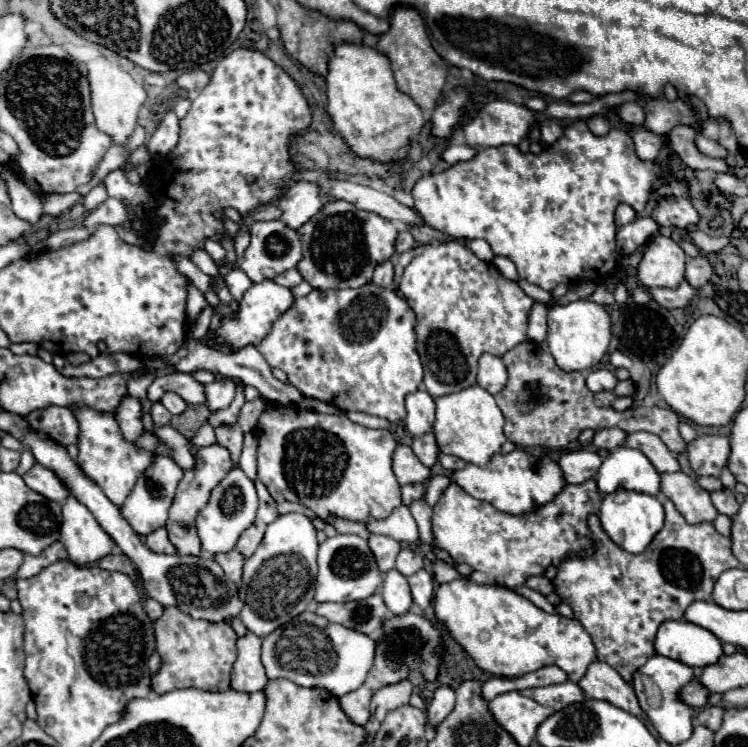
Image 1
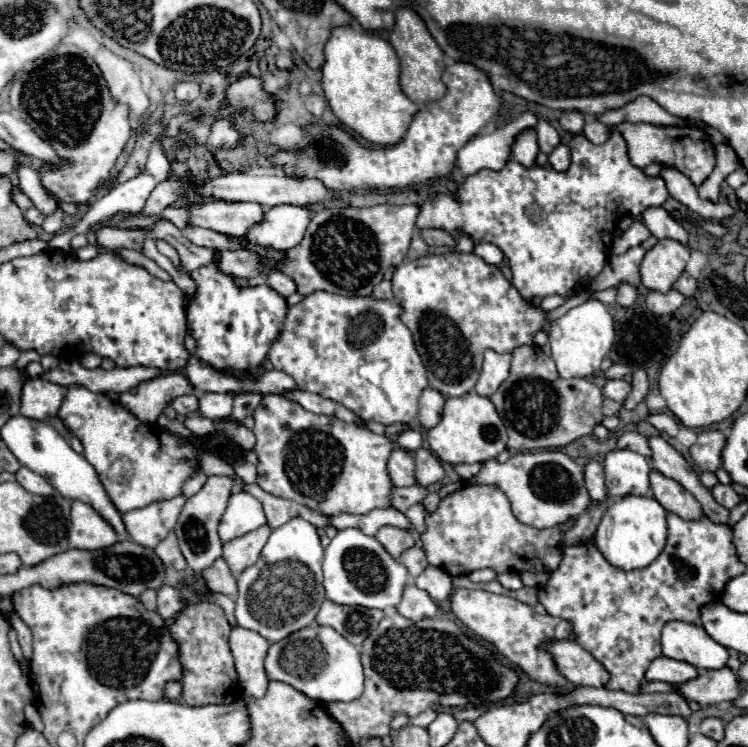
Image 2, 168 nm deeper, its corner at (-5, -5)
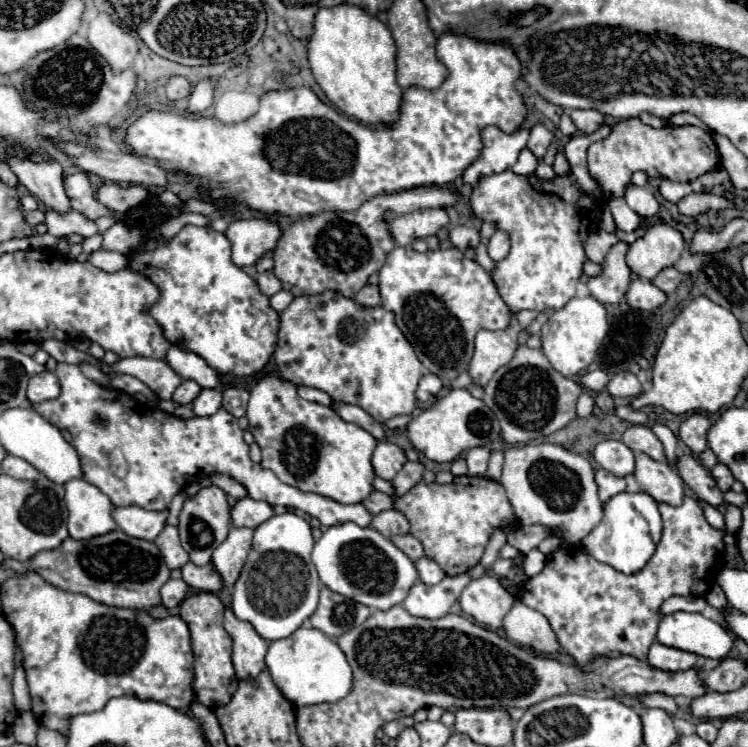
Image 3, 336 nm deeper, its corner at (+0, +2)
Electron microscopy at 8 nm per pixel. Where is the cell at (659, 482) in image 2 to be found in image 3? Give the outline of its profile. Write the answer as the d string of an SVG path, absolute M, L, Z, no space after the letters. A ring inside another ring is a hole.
M644 453L636 455L634 477L640 485L640 491L652 495L658 503L678 507L686 495L686 487L680 475L666 461L654 461Z

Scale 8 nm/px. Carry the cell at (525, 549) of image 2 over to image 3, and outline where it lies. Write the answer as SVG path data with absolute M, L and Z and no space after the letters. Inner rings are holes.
M454 477L448 485L426 485L424 481L412 487L406 495L394 501L394 507L410 521L410 535L414 535L446 575L468 573L482 557L490 535L506 521L514 521L506 491L498 481L484 477Z

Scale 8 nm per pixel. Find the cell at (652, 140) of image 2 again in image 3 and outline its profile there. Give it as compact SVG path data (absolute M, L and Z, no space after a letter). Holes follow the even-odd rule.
M638 117L618 121L606 139L592 143L588 149L588 169L602 187L604 199L624 197L634 171L646 171L648 177L666 177L670 181L686 183L710 169L716 169L718 163L720 157L716 143L704 129L694 125L664 125L662 129L654 129Z

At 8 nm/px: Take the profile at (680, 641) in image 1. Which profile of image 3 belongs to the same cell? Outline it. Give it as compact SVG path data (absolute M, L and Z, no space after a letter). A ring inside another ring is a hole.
M686 611L664 615L658 625L656 641L712 659L724 659L732 649L732 635L720 623L706 619L702 613Z

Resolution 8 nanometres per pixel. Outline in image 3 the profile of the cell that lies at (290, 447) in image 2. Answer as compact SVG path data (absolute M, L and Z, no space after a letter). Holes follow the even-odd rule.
M264 377L256 383L256 387L250 391L248 411L246 417L250 421L250 431L256 439L256 443L262 449L262 461L260 465L264 469L270 469L280 481L286 485L298 487L300 491L318 493L324 497L330 497L338 503L354 505L362 503L372 491L372 481L376 477L372 467L372 453L378 441L358 425L342 421L330 407L324 407L320 403L306 401L298 397L296 387L290 381L280 381L278 377Z

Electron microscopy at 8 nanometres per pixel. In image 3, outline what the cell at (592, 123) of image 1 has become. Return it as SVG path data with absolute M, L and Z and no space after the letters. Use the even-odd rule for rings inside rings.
M576 109L576 111L570 111L570 117L572 117L574 125L578 127L578 131L582 131L586 135L598 131L600 125L604 123L604 115L598 113L598 111L594 111L594 109L586 109L586 111Z

